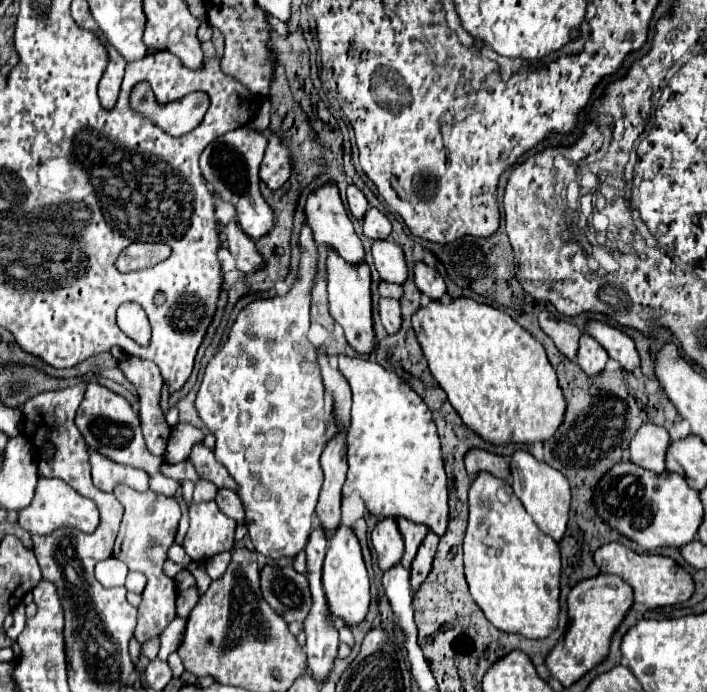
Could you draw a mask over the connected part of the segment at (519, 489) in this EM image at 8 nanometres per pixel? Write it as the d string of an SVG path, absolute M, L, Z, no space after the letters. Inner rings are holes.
M516 451L512 455L510 463L510 485L516 493L516 497L522 501L526 511L532 515L534 523L540 527L542 533L550 535L556 543L562 541L568 525L568 513L570 513L570 487L566 477L562 477L560 471L550 469L546 463L536 461L530 453L526 451Z

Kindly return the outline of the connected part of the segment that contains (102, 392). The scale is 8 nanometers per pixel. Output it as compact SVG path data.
M88 383L84 401L82 401L82 405L78 409L78 415L76 415L76 425L78 425L80 433L84 435L90 449L102 453L104 457L108 457L116 463L132 465L132 467L138 467L138 469L146 471L148 477L150 477L150 489L152 491L162 493L162 495L170 495L170 497L174 495L174 491L178 489L178 483L160 473L162 457L154 457L146 449L138 413L134 413L134 409L130 407L130 403L124 397L108 391L106 387L102 387L98 383Z

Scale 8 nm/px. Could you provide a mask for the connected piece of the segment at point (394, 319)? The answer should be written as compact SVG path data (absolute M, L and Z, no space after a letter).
M380 299L380 319L388 335L394 335L402 327L402 311L396 299Z

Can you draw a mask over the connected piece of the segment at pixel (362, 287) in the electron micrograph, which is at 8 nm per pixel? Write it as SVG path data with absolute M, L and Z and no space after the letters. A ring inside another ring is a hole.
M328 249L328 303L330 303L330 315L332 319L344 329L344 337L348 345L358 353L372 353L378 345L378 339L374 335L374 321L372 321L372 293L370 293L370 269L366 263L358 265L346 265L338 257L338 253L332 253Z

